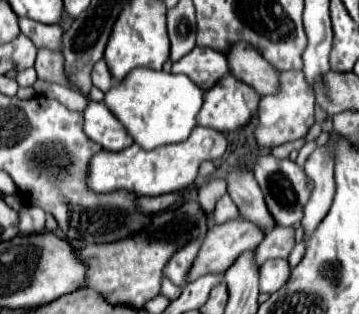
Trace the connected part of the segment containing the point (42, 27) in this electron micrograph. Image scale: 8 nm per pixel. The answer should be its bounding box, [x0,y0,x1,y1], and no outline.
[19,18,63,52]

